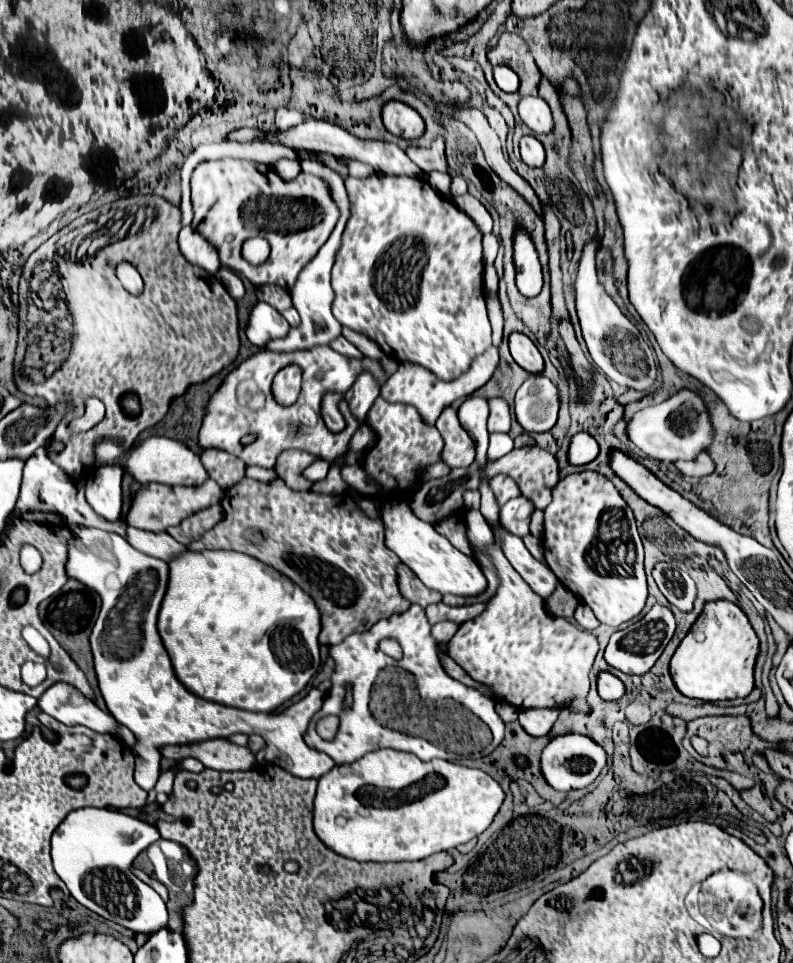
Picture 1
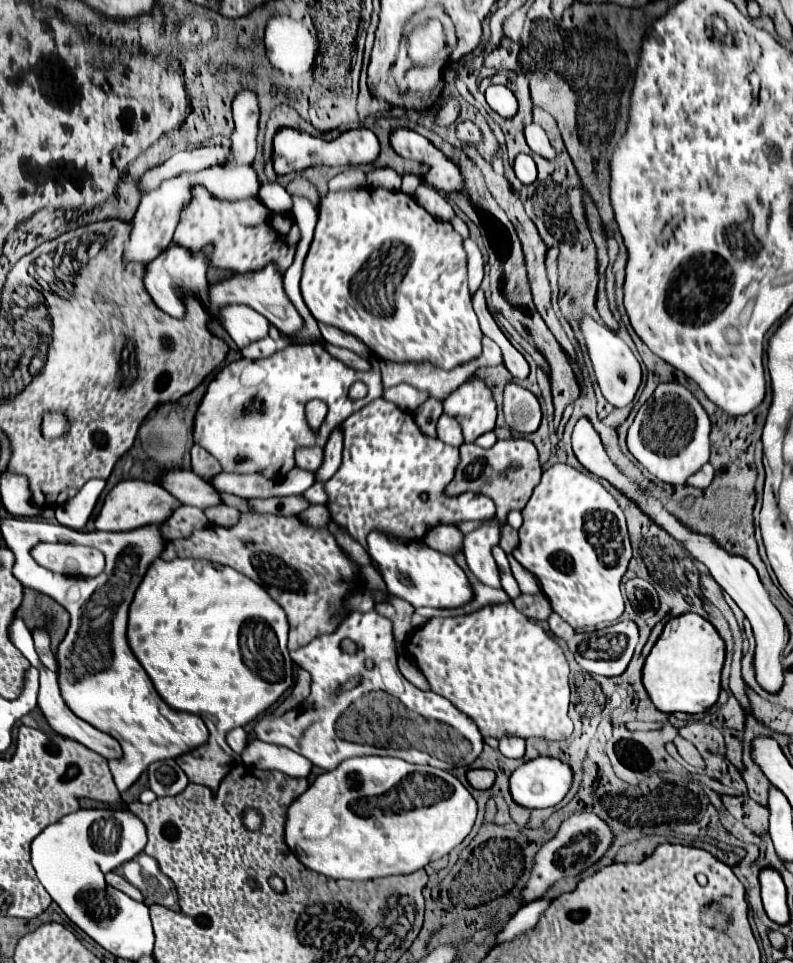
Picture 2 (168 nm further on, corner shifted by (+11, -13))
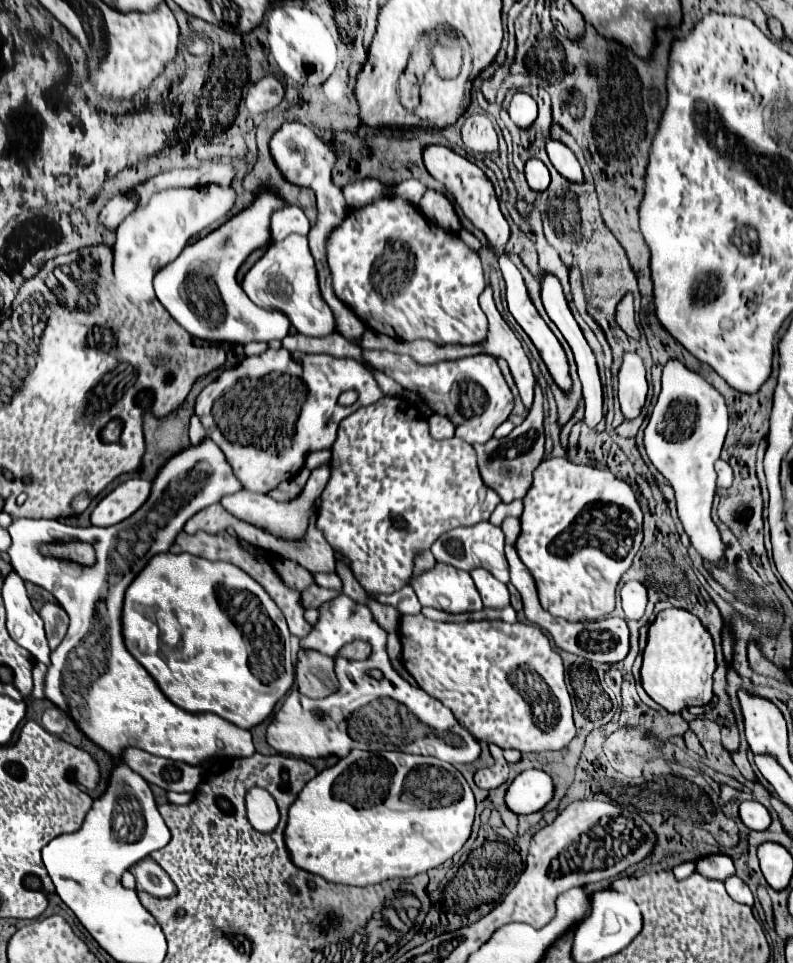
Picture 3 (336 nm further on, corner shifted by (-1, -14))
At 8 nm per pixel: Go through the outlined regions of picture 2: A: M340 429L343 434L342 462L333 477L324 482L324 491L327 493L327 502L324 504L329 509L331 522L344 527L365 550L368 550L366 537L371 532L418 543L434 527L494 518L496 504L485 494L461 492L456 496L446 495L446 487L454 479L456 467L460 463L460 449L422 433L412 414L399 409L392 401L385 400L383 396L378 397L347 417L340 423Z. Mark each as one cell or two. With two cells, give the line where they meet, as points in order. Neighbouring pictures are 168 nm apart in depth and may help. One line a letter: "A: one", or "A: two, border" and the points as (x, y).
A: one

